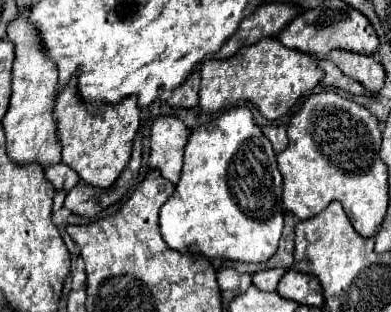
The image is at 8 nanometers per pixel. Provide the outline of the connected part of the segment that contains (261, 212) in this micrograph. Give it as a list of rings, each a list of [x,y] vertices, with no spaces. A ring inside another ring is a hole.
[[[245,106],[231,108],[215,118],[207,126],[199,126],[191,132],[185,146],[185,164],[181,180],[175,186],[173,196],[163,204],[159,214],[161,234],[167,246],[185,254],[199,254],[207,260],[233,260],[233,262],[267,262],[279,246],[283,232],[285,208],[281,202],[283,178],[277,170],[277,158],[271,142],[263,136],[255,124],[251,110]]]

